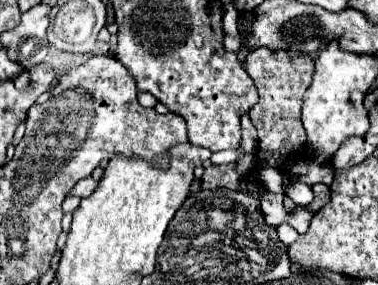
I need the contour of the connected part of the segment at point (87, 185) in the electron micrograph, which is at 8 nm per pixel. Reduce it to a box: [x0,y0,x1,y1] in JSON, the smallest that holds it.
[71,176,97,198]

